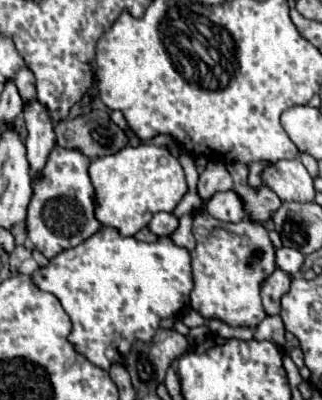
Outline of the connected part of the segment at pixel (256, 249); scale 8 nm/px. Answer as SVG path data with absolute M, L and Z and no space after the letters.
M201 211L193 217L193 235L197 239L197 247L191 253L195 281L191 291L191 307L205 319L221 319L229 325L255 329L267 315L261 305L259 283L275 269L275 247L267 235L267 229L253 219L227 223L209 217L207 211Z

